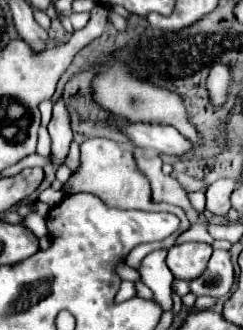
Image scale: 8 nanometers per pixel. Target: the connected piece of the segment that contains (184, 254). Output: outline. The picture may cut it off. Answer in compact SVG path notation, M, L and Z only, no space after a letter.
M180 243L168 249L166 265L176 279L192 281L202 275L210 255L212 245L208 243Z

